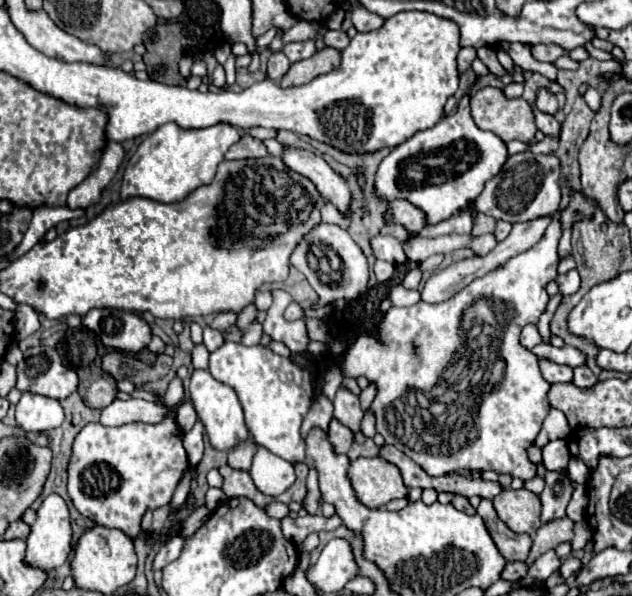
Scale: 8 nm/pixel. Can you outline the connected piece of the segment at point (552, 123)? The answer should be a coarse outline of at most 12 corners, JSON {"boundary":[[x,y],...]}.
{"boundary":[[534,106],[536,126],[544,136],[560,136],[560,122],[540,114]]}

